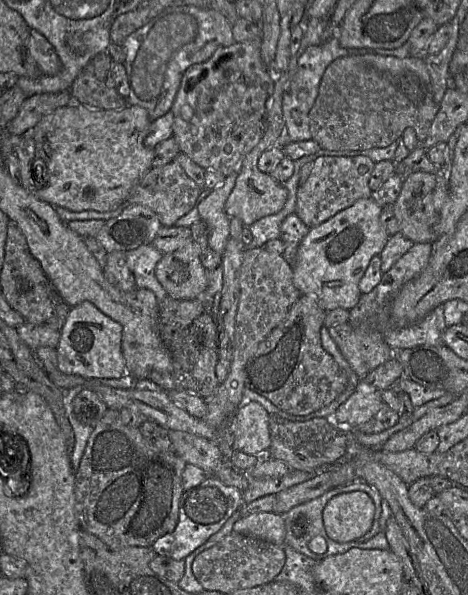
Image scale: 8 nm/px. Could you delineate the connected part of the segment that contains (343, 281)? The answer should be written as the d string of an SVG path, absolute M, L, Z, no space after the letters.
M372 197L359 199L320 225L310 228L297 249L292 267L293 283L301 295L316 296L326 312L336 308L352 309L362 293L358 284L375 255L384 249L389 235L380 223L382 208Z

